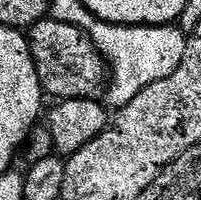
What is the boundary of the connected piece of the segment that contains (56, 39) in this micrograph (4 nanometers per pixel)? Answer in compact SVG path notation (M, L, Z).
M51 16L39 20L27 31L29 51L39 76L39 84L53 100L63 98L92 98L107 82L105 59L97 46L75 24L63 24Z

